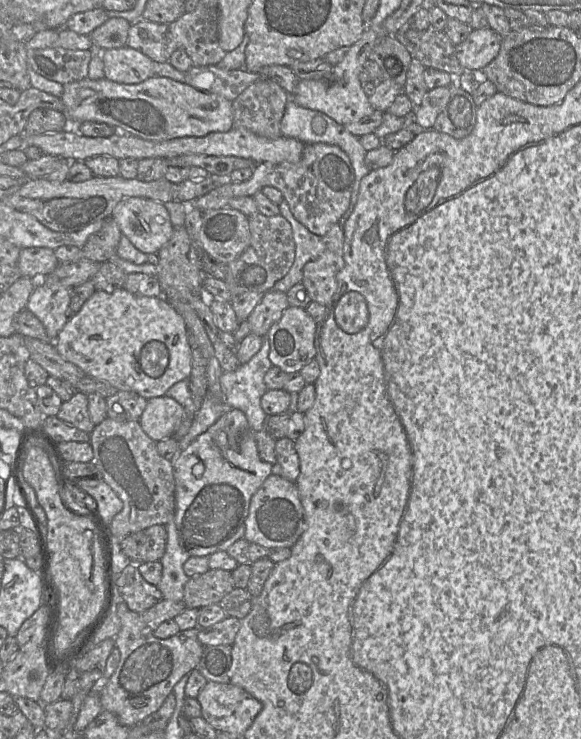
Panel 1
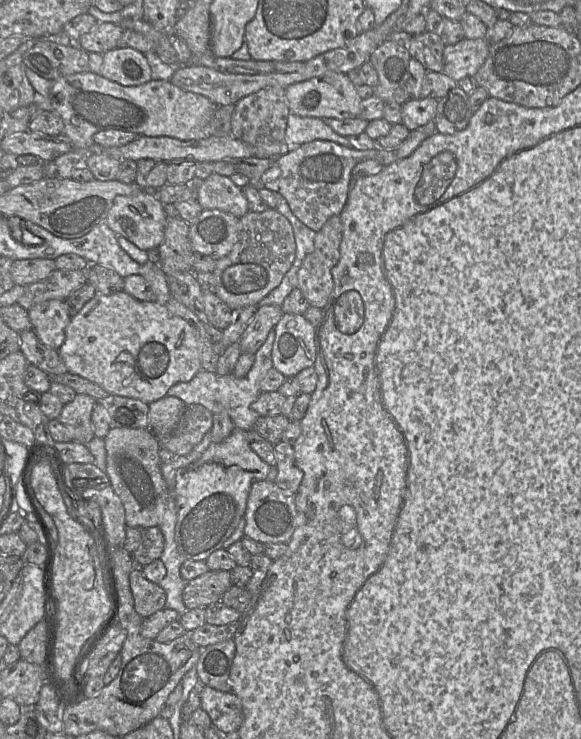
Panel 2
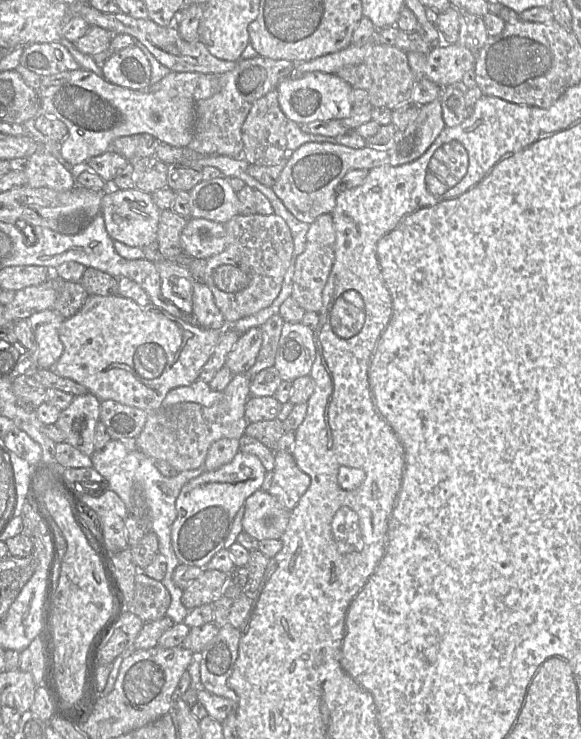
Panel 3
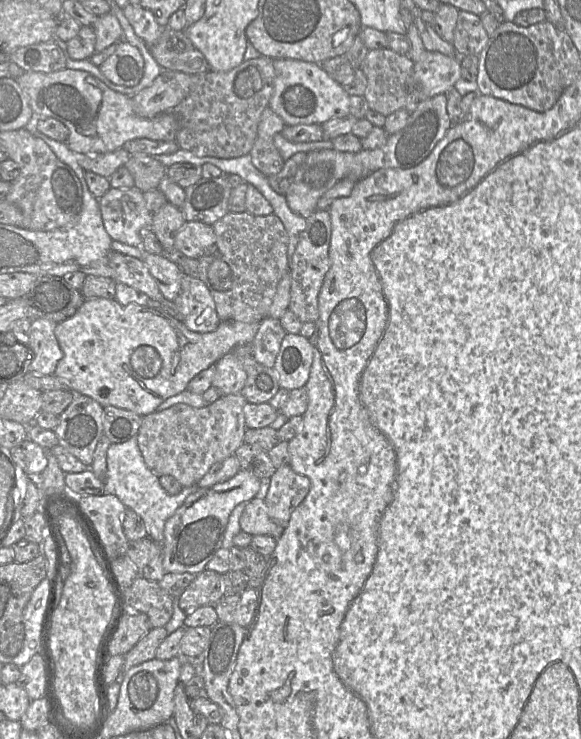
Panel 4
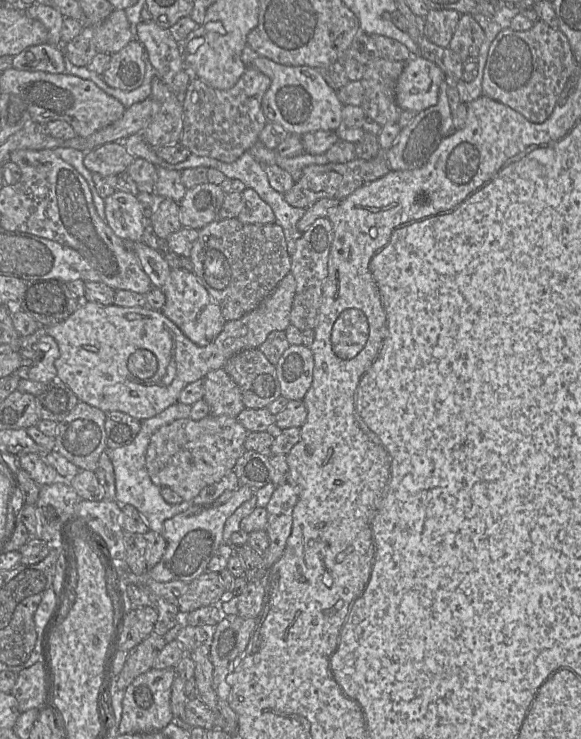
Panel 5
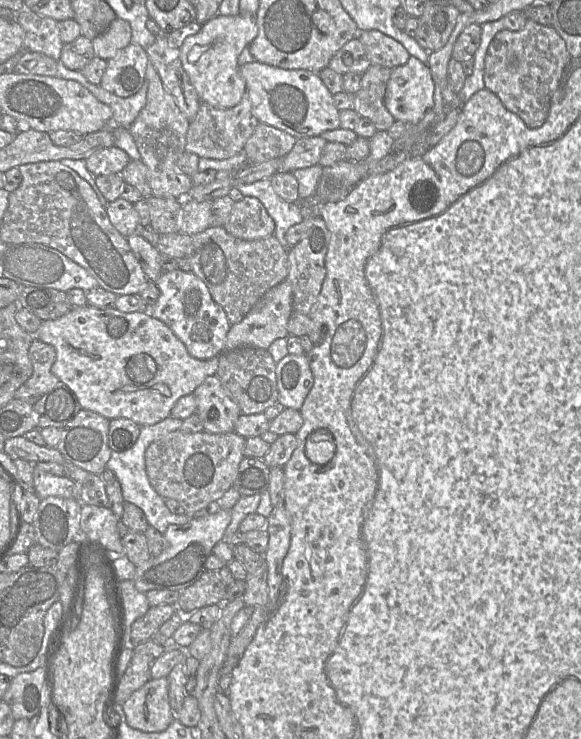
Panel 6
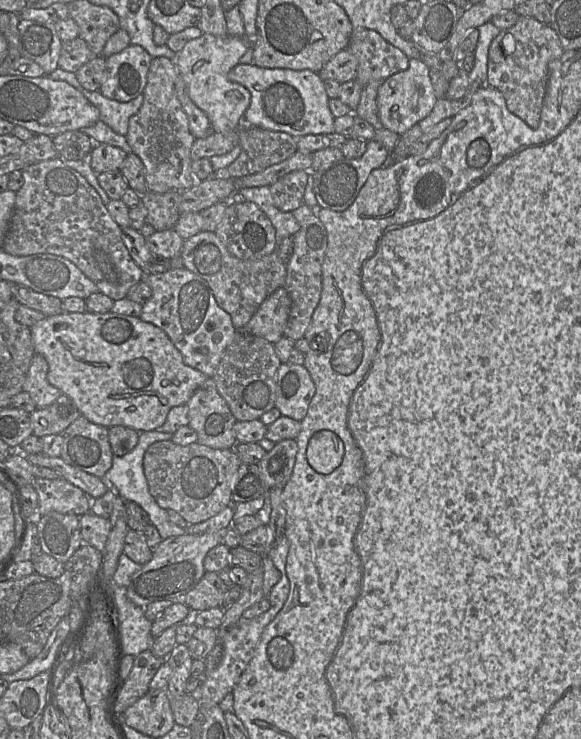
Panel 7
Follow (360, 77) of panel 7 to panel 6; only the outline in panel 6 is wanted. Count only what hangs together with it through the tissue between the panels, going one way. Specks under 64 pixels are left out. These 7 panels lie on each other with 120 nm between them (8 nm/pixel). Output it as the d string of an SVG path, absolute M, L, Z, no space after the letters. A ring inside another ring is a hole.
M378 30L358 32L357 37L372 65L394 69L404 65L411 56L400 42Z

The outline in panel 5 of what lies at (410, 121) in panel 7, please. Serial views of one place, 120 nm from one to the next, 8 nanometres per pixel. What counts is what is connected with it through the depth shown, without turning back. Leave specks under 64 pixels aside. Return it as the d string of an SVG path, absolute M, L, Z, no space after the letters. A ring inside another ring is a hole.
M421 55L412 56L397 79L395 97L398 106L419 113L435 105L445 76L434 62Z

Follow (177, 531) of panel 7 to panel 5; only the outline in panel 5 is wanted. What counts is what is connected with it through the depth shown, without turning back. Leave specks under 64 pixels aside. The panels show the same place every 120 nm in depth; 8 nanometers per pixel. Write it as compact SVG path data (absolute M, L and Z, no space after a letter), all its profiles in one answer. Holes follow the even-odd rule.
M177 402L172 404L156 416L142 421L140 432L135 439L128 445L109 449L105 452L108 454L114 468L116 501L121 505L132 505L143 516L149 529L163 534L164 522L177 514L180 514L193 506L193 501L183 501L179 504L167 503L161 495L161 488L153 483L146 466L146 451L151 436L162 426L172 423L177 419L189 418L191 405Z

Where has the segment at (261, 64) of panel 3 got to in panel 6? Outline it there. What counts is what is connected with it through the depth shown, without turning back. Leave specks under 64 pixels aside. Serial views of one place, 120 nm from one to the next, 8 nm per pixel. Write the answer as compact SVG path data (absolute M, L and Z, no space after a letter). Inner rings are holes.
M247 91L241 101L231 108L218 109L201 102L196 116L189 121L185 150L200 158L219 160L231 158L244 149L246 142L259 123L252 113L252 105Z

